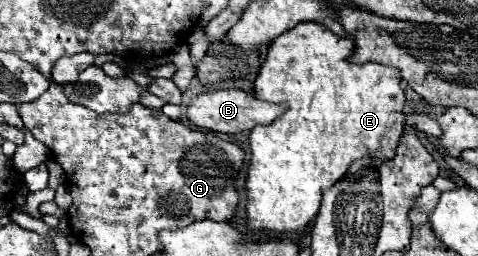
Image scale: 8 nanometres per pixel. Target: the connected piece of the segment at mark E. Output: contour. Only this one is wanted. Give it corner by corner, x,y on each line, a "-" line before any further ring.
318,23
296,25
272,41
266,61
254,81
254,97
272,103
286,103
288,109
270,125
258,125
248,133
252,157
246,175
246,229
250,233
262,233
266,229
292,233
304,229
316,217
324,189
330,189
340,181
350,163
364,157
374,157
378,161
394,157
406,121
406,99
400,87
400,73
398,69
378,63
354,65
344,59
338,61
338,53
352,53
352,49
354,43
350,39
336,37

